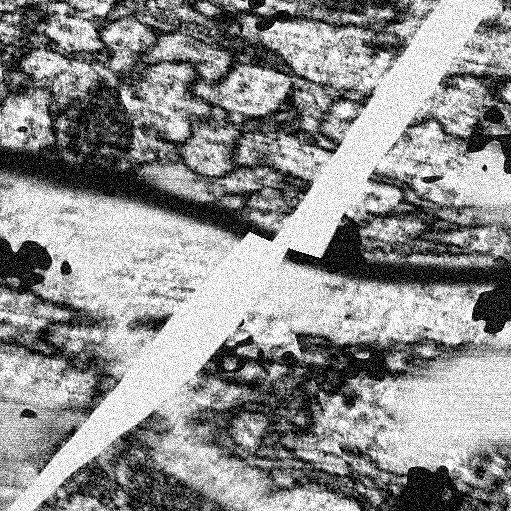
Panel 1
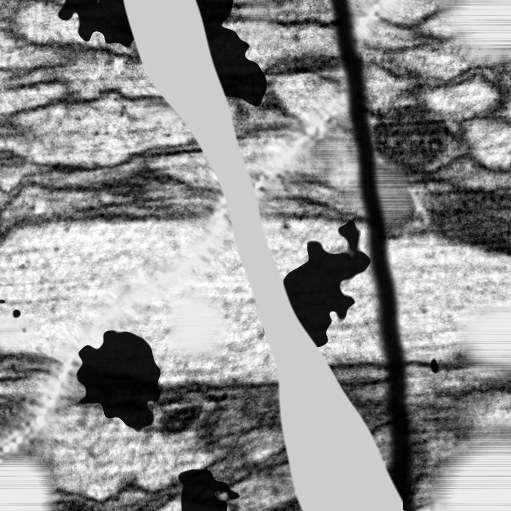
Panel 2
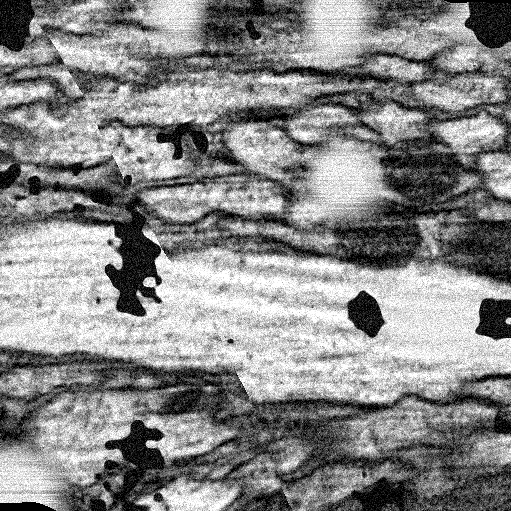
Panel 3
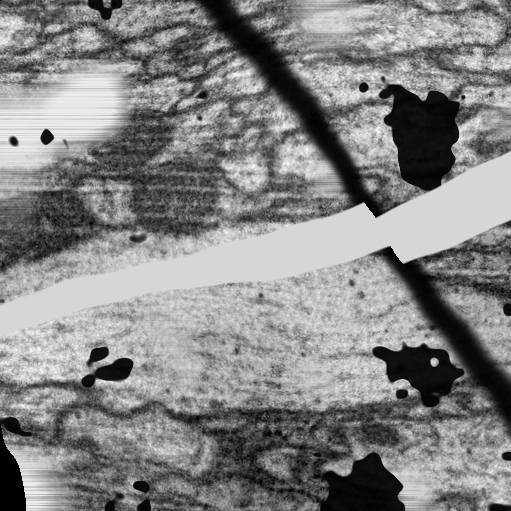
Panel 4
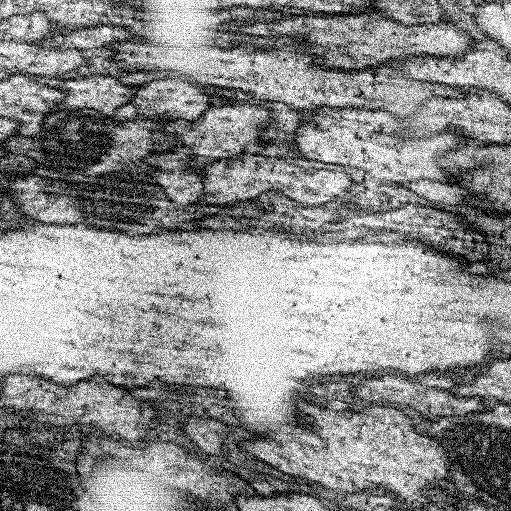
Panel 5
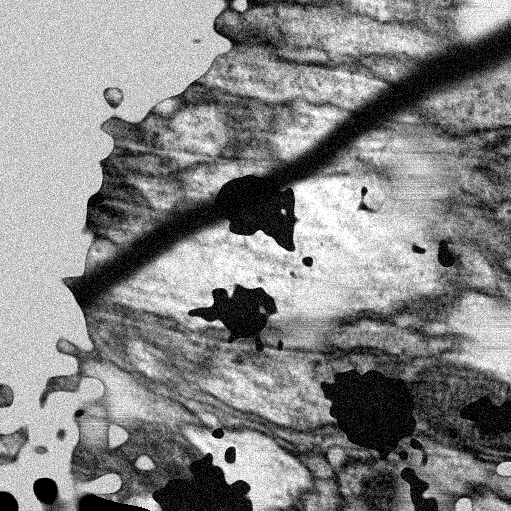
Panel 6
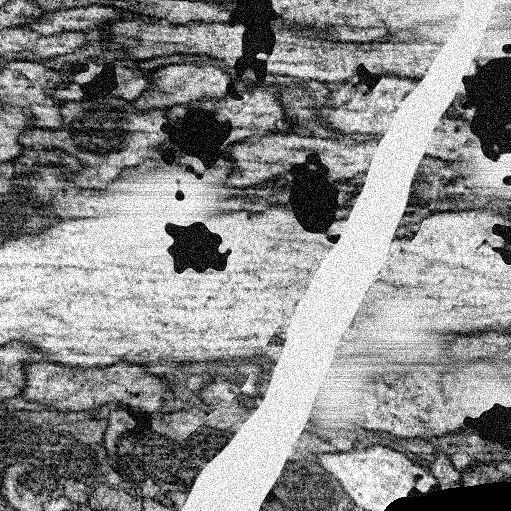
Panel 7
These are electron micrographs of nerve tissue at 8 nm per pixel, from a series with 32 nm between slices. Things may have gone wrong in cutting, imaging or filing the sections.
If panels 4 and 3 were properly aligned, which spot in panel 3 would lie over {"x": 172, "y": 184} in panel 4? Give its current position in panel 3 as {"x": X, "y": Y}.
{"x": 380, "y": 222}

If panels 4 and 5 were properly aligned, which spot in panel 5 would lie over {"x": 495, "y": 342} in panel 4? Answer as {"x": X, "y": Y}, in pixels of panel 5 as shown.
{"x": 455, "y": 300}

